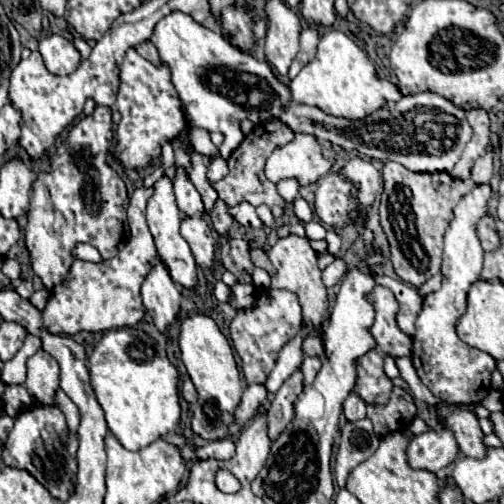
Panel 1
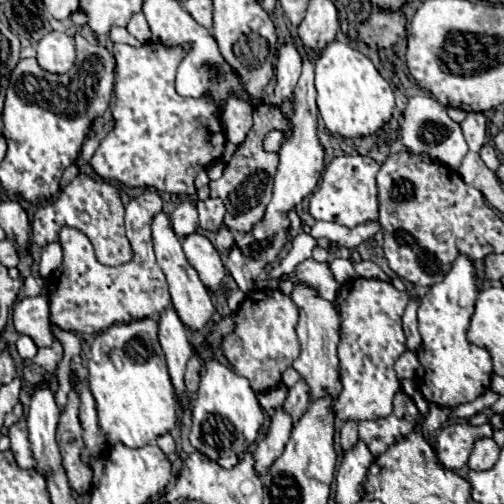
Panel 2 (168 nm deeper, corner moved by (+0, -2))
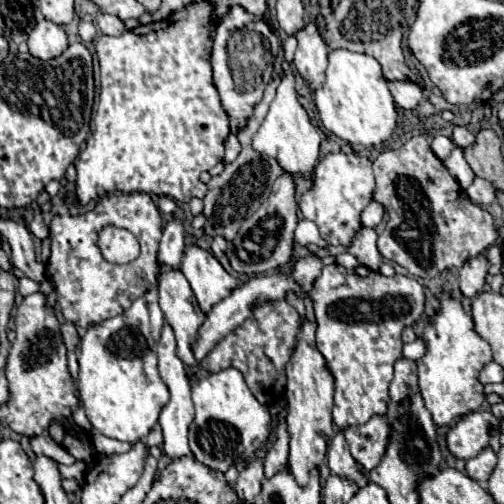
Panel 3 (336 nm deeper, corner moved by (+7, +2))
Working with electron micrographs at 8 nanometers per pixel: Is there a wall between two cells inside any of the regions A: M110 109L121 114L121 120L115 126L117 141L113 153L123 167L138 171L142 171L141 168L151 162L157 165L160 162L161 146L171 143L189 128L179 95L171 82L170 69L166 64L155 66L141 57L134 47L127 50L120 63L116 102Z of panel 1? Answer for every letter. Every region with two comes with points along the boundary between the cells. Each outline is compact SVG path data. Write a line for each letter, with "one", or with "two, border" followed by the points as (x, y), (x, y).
A: one

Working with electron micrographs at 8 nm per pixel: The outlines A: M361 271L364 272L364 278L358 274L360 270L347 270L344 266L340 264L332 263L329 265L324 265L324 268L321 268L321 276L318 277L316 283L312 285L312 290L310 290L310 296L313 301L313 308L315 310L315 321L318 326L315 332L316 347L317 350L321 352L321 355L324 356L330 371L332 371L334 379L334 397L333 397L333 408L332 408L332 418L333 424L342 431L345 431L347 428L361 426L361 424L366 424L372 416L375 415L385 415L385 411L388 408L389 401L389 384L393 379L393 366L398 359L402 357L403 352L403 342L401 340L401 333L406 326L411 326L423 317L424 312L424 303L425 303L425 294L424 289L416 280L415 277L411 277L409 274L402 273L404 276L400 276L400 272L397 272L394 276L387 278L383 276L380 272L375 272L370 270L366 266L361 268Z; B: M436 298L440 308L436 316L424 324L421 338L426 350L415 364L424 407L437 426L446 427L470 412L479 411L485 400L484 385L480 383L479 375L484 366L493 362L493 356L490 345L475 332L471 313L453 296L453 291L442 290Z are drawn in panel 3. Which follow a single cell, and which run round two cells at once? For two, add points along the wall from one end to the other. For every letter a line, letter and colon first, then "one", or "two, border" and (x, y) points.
A: one
B: one

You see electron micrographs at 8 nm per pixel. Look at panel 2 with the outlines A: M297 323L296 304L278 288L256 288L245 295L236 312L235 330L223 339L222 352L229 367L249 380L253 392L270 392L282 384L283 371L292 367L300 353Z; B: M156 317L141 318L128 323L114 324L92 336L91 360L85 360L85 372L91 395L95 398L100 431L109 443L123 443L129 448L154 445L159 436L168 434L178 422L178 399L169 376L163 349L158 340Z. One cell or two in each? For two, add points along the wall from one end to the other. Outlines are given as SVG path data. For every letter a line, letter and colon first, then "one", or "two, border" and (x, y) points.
A: one
B: one

